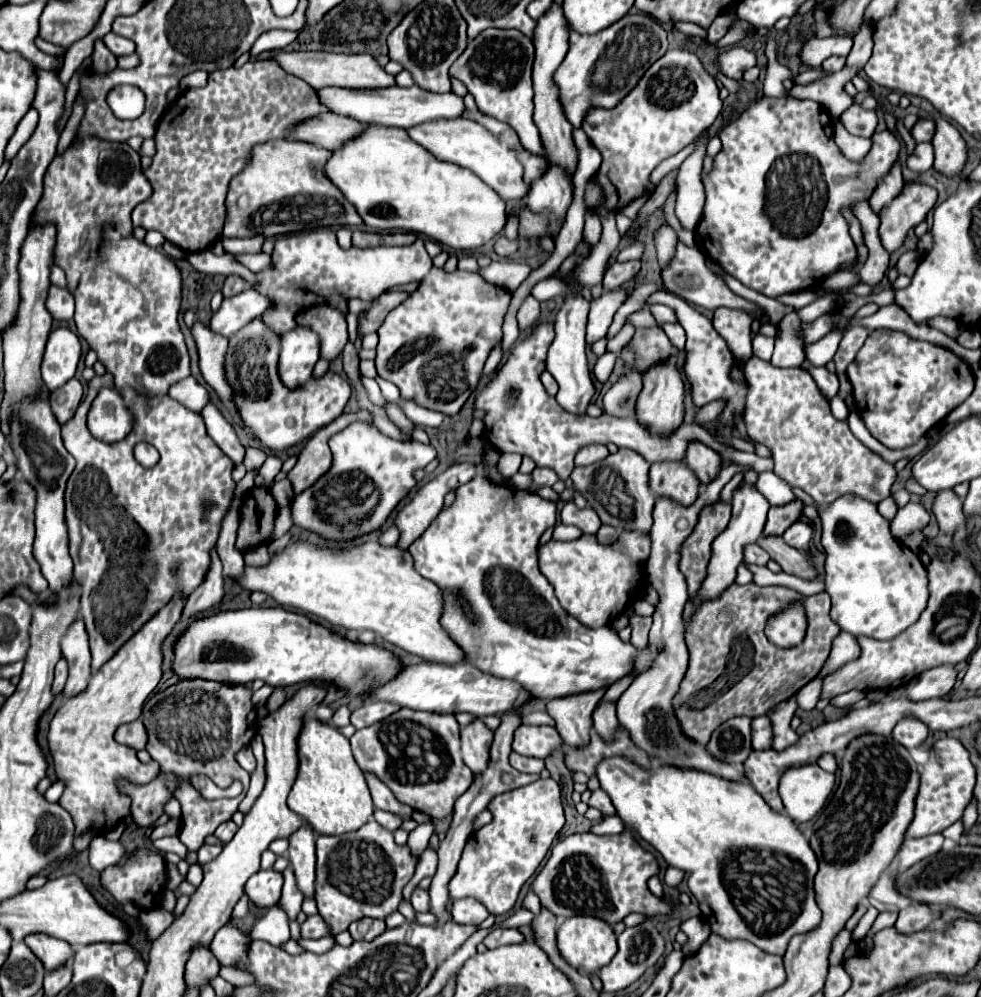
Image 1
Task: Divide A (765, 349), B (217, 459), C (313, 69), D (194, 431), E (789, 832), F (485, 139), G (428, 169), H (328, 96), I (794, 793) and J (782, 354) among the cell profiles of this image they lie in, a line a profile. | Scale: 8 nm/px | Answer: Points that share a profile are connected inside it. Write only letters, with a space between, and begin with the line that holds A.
A
B D
C
E
F
G
H
I
J

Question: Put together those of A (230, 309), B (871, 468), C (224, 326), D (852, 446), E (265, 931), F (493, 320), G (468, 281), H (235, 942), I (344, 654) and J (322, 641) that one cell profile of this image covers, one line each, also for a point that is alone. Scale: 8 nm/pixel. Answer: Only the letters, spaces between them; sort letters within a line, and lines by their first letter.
A C
B D
E
F G
H
I J

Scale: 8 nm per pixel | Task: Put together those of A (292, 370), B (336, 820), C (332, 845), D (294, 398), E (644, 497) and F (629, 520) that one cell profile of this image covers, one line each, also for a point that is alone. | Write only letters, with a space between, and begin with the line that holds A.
A
B
C
D
E F

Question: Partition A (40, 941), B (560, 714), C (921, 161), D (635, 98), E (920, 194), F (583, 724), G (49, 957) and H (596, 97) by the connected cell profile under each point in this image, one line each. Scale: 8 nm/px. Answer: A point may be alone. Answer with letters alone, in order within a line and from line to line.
A G
B F
C
D
E
H

